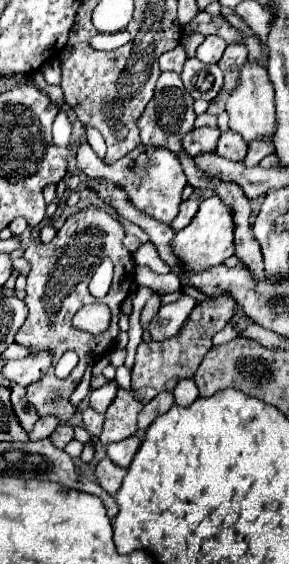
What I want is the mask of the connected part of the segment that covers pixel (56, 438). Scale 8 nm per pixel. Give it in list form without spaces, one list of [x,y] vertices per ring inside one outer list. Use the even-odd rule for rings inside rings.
[[[59,424],[59,428],[51,434],[51,442],[59,448],[65,448],[73,440],[73,426],[69,424]]]

